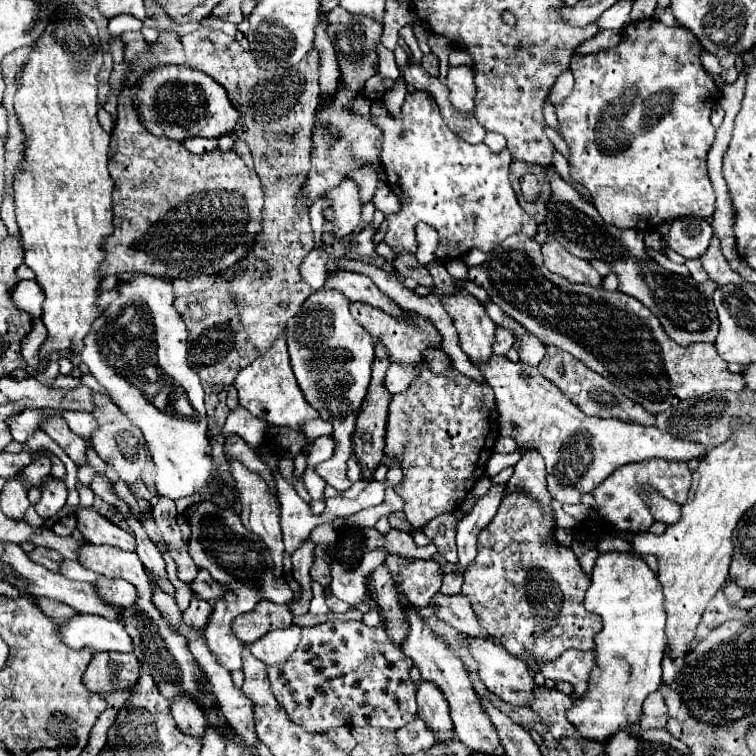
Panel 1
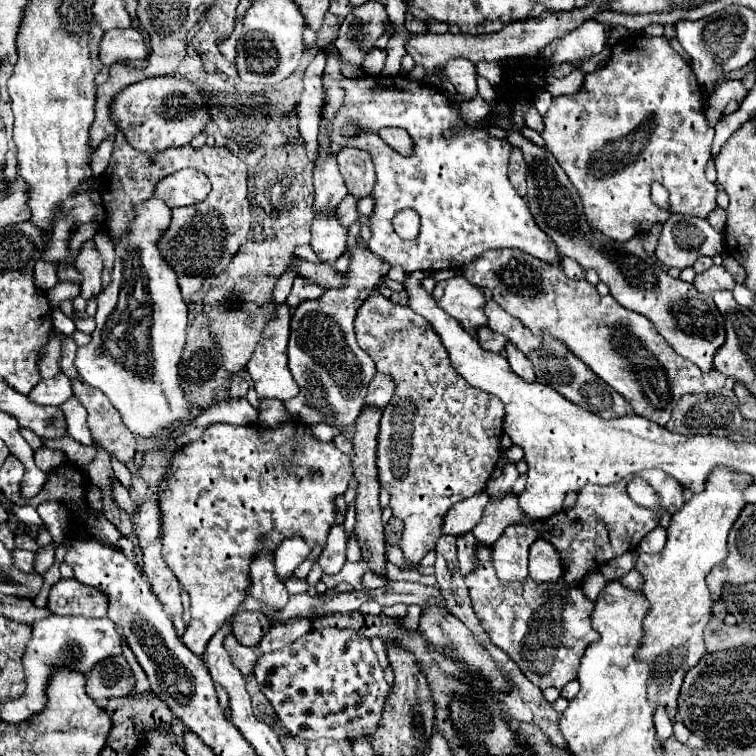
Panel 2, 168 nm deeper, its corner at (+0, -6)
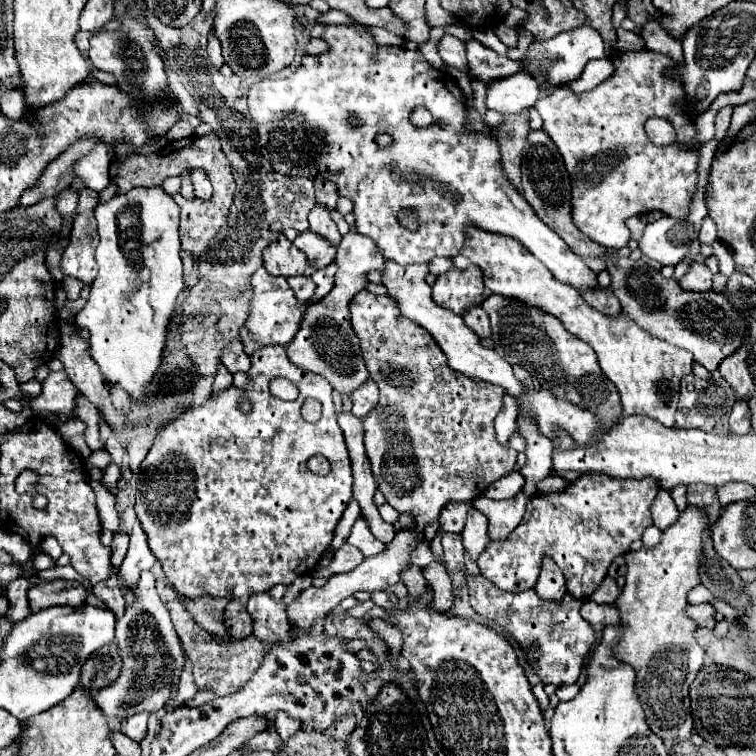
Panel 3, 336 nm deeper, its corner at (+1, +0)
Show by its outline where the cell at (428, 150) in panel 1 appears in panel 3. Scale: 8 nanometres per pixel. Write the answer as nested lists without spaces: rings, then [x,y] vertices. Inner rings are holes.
[[[327,26],[323,40],[329,44],[329,52],[305,56],[297,72],[289,78],[267,78],[253,84],[247,92],[249,112],[259,132],[259,146],[275,170],[309,178],[323,172],[337,184],[341,196],[353,200],[357,230],[373,238],[385,260],[401,266],[429,264],[435,256],[455,258],[465,246],[467,228],[473,226],[515,238],[527,246],[527,250],[541,260],[557,280],[571,284],[577,290],[597,288],[595,272],[591,272],[587,264],[575,256],[571,248],[537,218],[537,214],[533,214],[525,198],[511,186],[509,178],[505,178],[495,132],[483,134],[467,130],[465,96],[451,74],[429,66],[421,52],[411,52],[401,46],[377,46],[371,34],[347,26]],[[419,106],[427,108],[431,116],[435,116],[435,122],[443,120],[445,128],[437,128],[435,124],[425,128],[413,126],[409,118]],[[351,112],[361,118],[361,128],[347,126],[345,116]],[[377,134],[393,136],[393,144],[379,150],[375,144]],[[401,208],[413,208],[419,212],[421,220],[417,232],[409,232],[397,224],[395,216]]]

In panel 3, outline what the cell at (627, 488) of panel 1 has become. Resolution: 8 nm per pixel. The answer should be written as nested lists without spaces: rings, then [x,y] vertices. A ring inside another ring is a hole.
[[[591,474],[579,476],[565,492],[533,496],[521,524],[505,540],[493,540],[483,550],[477,560],[479,570],[497,588],[519,592],[535,586],[541,558],[551,556],[567,580],[569,594],[587,600],[607,574],[605,568],[617,556],[627,554],[629,544],[639,540],[645,528],[653,524],[651,504],[659,490],[661,486],[653,476],[617,482]]]

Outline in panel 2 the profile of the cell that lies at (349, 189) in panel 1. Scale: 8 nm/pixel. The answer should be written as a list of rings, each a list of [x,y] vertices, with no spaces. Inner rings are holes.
[[[316,214],[312,222],[312,240],[310,246],[320,262],[334,262],[346,252],[346,228],[338,222],[336,214],[322,216]]]

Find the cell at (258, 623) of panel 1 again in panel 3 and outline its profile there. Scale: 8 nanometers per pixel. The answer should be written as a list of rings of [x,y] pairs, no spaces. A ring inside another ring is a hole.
[[[231,600],[225,608],[225,626],[233,638],[249,638],[253,634],[253,618],[245,610],[245,604]]]

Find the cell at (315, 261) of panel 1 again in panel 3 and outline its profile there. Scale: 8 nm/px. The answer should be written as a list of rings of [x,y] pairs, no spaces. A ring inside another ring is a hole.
[[[289,278],[287,282],[293,288],[299,302],[307,302],[315,292],[315,282],[311,278]]]

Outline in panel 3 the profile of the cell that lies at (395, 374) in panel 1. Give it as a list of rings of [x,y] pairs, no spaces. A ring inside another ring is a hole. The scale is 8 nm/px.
[[[367,378],[365,384],[355,390],[351,400],[353,400],[353,410],[351,412],[357,418],[365,418],[377,406],[377,402],[379,402],[379,388],[377,388],[375,380]]]

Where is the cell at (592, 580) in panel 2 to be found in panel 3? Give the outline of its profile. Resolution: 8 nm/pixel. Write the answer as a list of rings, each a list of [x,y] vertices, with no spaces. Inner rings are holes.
[[[605,576],[605,580],[599,584],[599,588],[591,594],[591,600],[597,604],[609,604],[609,602],[615,602],[617,596],[619,596],[617,582],[613,578]]]

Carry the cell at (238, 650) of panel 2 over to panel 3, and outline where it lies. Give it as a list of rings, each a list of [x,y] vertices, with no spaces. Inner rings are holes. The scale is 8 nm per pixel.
[[[183,598],[185,602],[187,602],[187,610],[189,610],[189,614],[191,614],[191,618],[201,626],[201,628],[205,628],[209,634],[213,634],[215,638],[221,638],[221,640],[231,640],[231,636],[229,636],[229,632],[227,632],[227,628],[225,628],[225,622],[223,622],[223,610],[225,610],[225,606],[227,606],[227,598],[197,598],[197,600],[187,600],[187,598]]]

